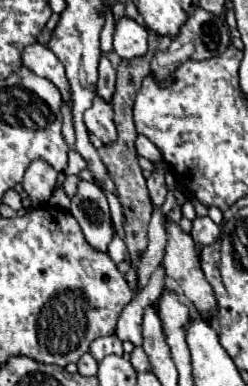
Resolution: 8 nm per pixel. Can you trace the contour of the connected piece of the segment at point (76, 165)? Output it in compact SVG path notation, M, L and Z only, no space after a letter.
M70 150L70 154L68 154L68 166L66 166L64 174L80 174L84 168L86 168L84 158L76 150Z

